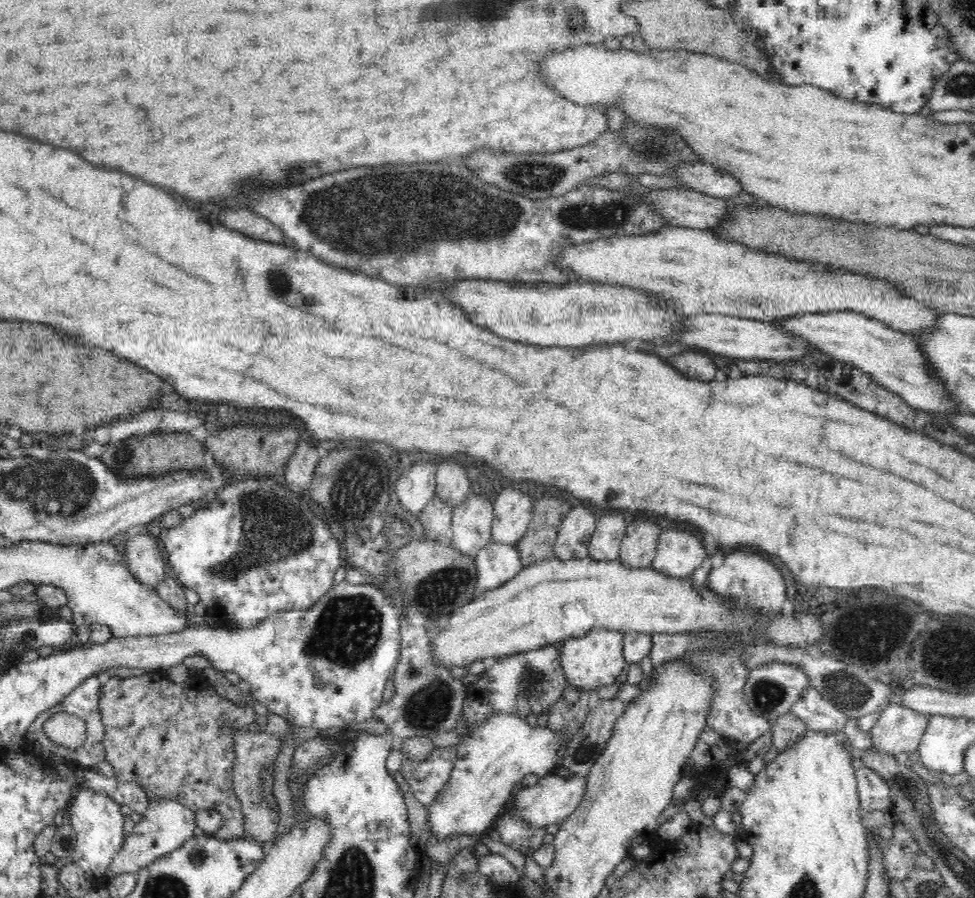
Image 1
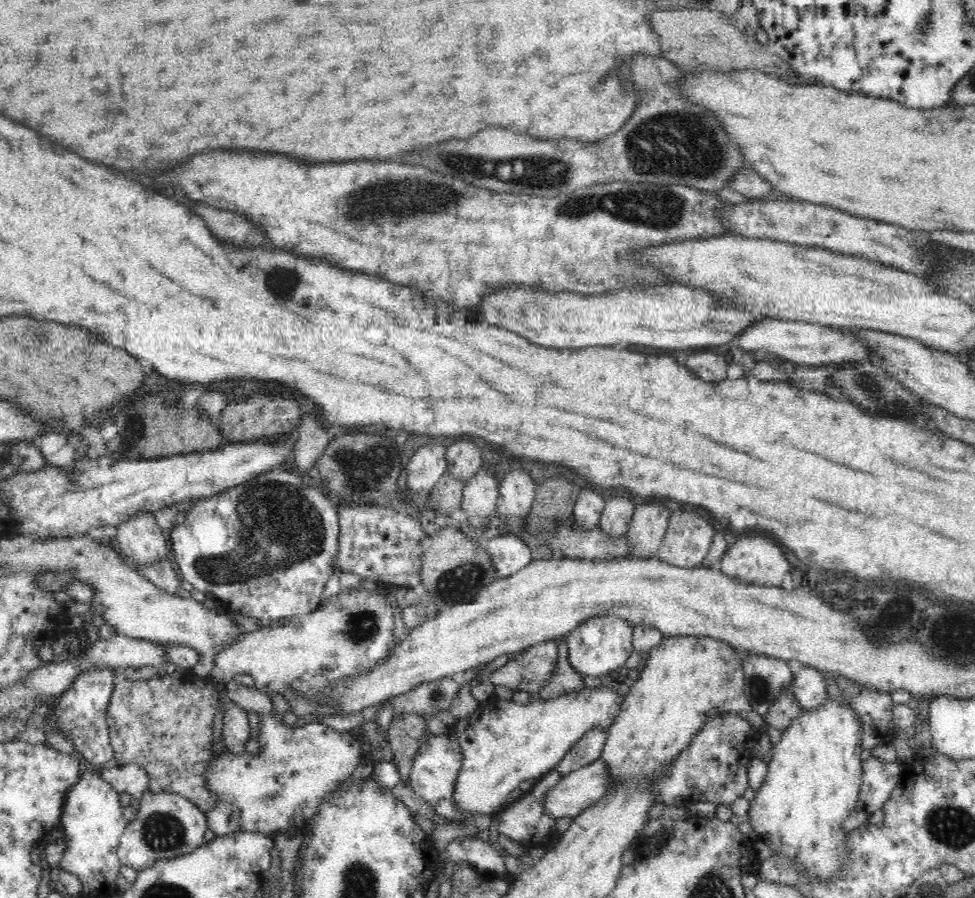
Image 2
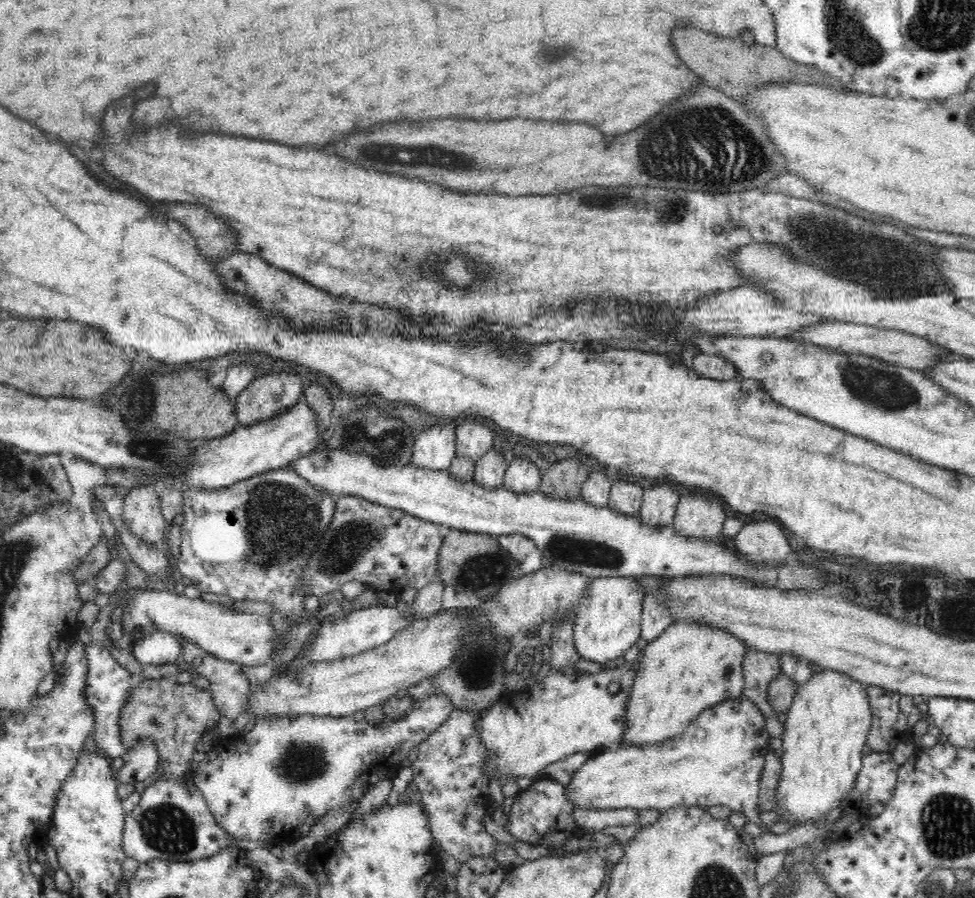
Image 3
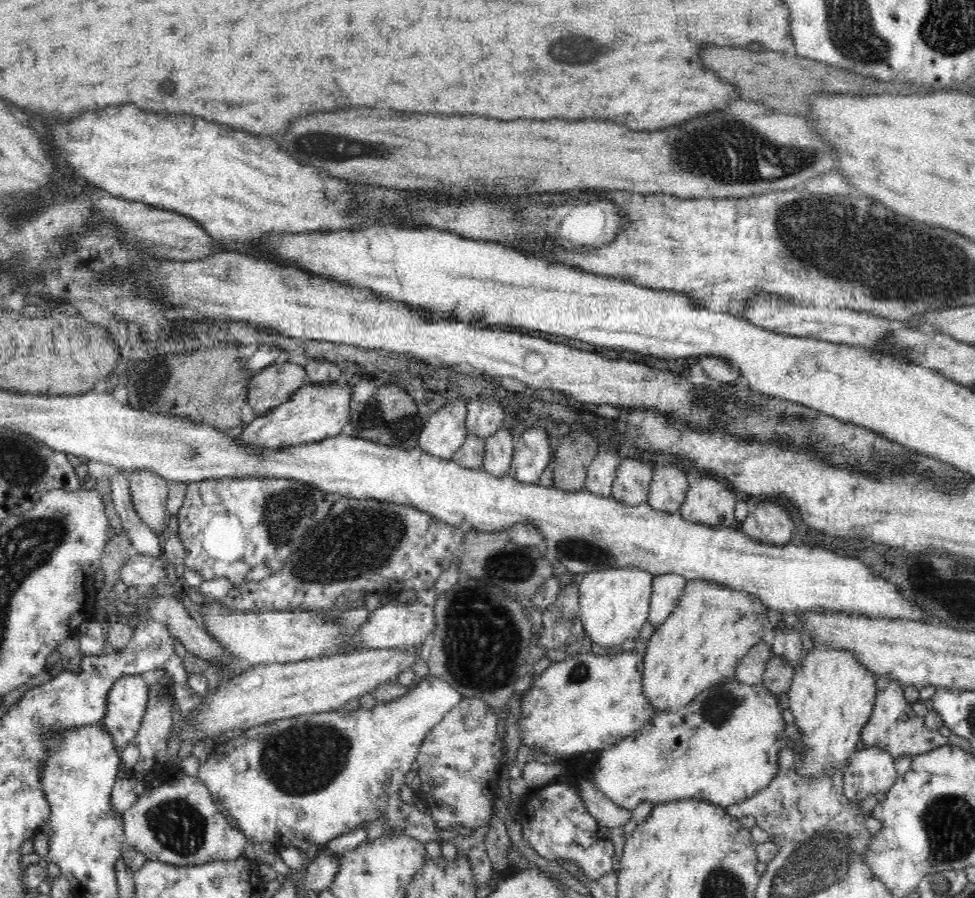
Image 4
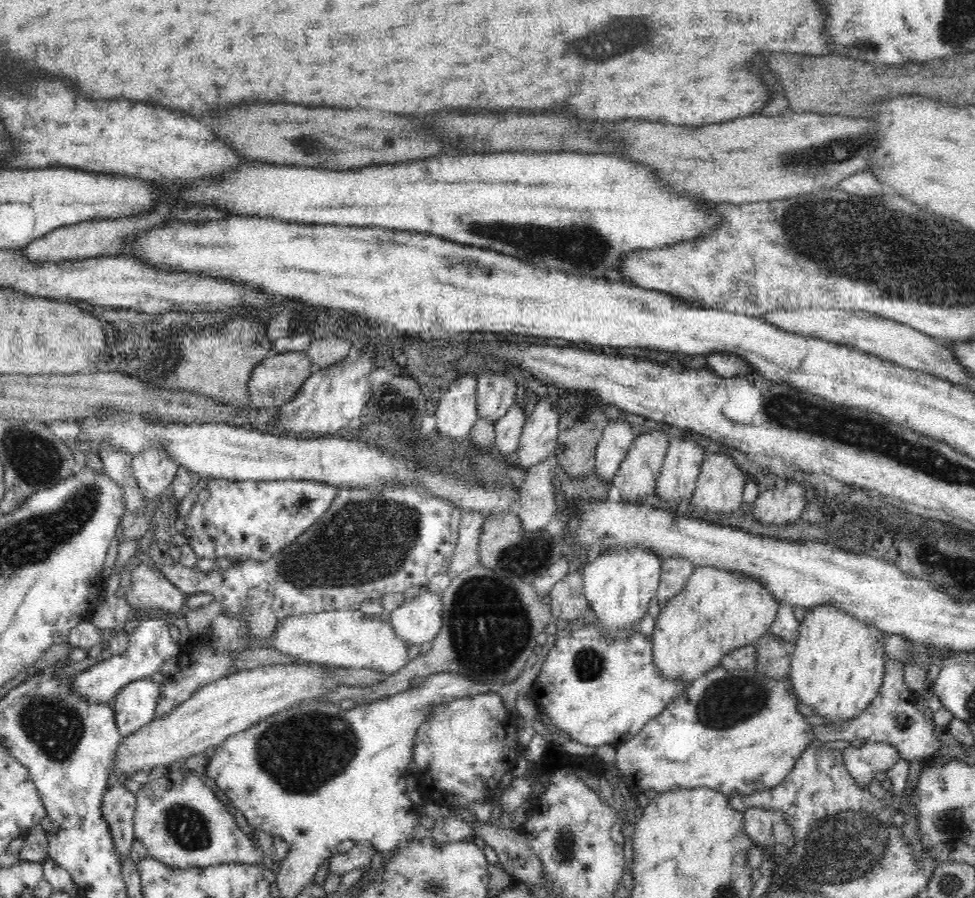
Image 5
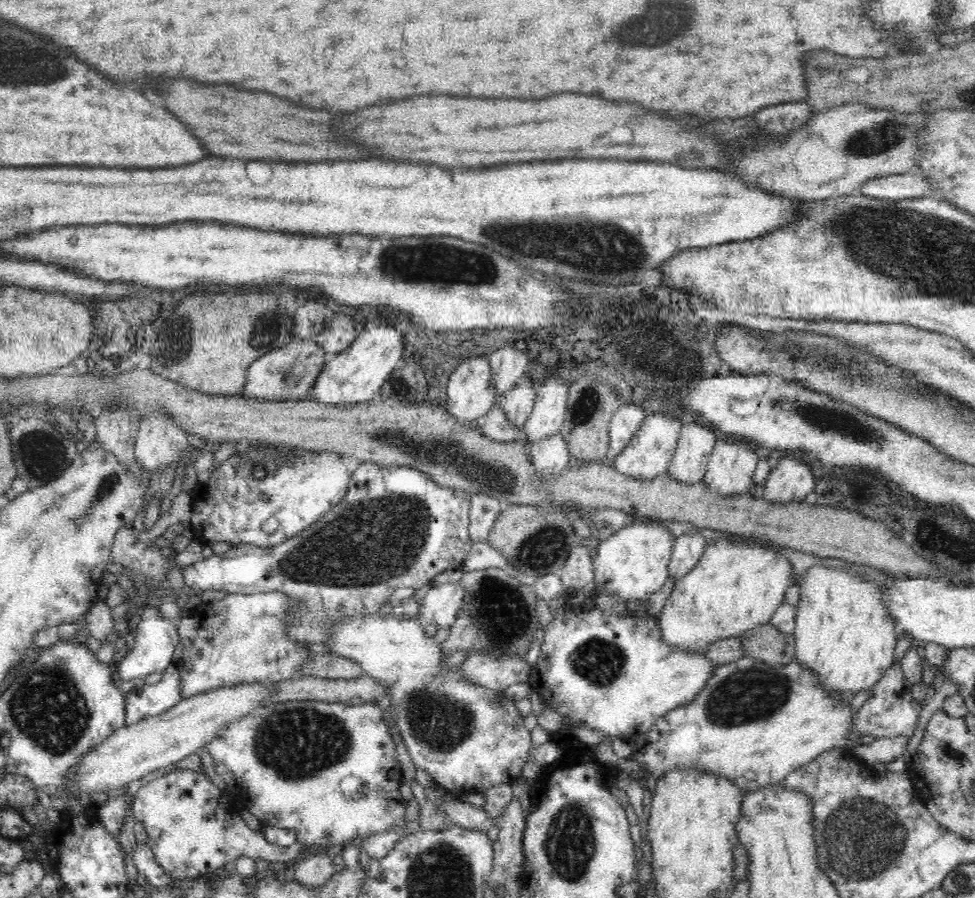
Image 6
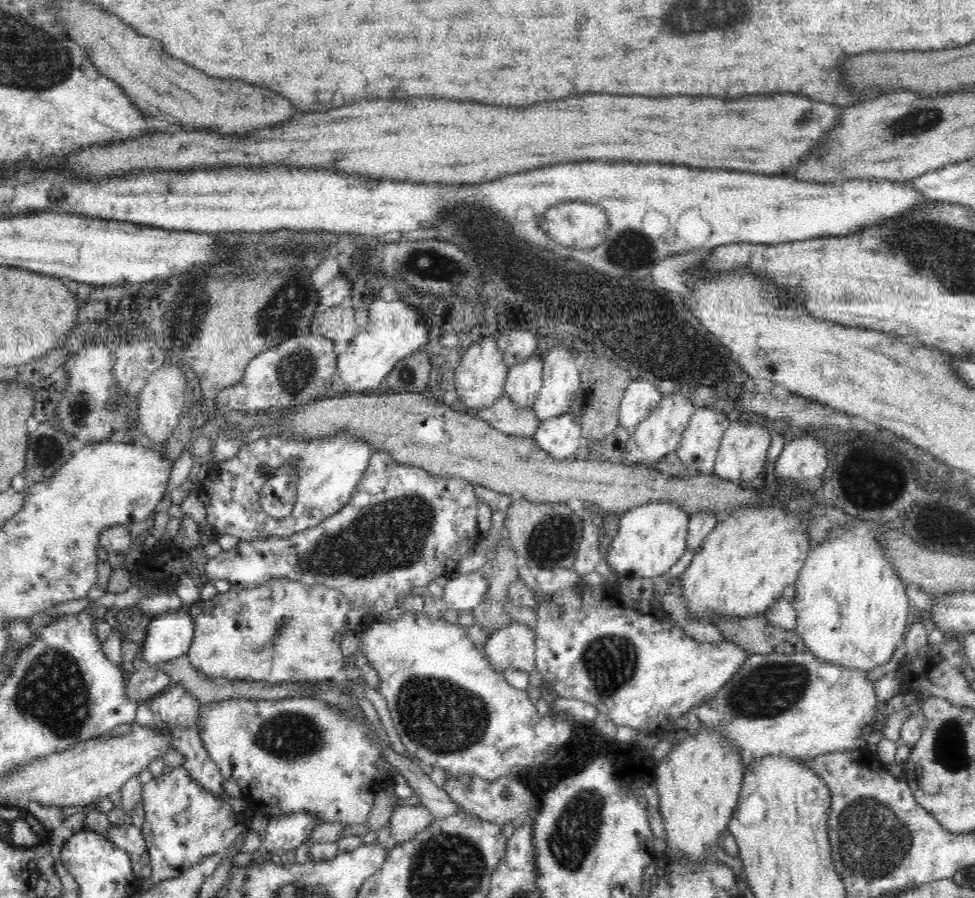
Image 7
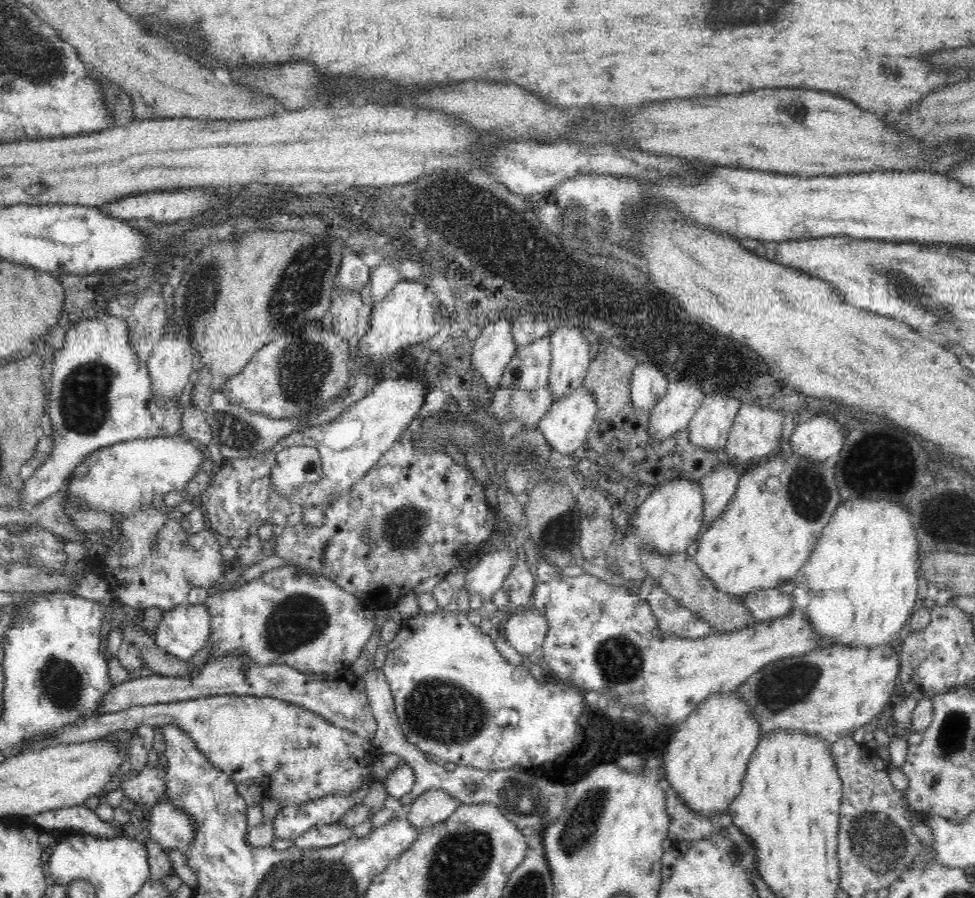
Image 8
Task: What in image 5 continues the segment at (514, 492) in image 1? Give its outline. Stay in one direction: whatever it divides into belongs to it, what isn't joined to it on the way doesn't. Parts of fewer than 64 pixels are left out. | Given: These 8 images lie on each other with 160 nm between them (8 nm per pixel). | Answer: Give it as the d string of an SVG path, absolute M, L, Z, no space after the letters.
M550 398L537 402L534 412L527 418L516 450L522 470L554 456L560 420L561 412Z

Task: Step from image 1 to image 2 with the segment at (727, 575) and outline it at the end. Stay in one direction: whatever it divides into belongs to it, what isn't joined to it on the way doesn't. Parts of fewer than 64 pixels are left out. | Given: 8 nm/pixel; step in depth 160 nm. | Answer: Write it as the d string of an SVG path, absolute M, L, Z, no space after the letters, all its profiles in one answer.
M744 536L728 549L717 565L722 573L744 583L754 583L765 587L781 587L785 574L790 570L790 562L782 550L782 546L770 536Z

